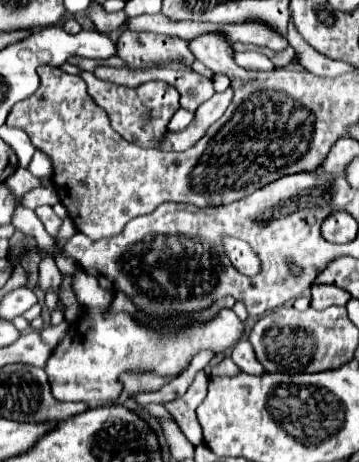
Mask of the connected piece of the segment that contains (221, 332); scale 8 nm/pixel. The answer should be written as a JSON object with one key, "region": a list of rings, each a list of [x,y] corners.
{"region":[[[77,271],[73,275],[73,293],[77,301],[81,301],[87,311],[85,317],[79,317],[71,323],[69,335],[55,347],[51,353],[45,373],[49,375],[53,397],[59,401],[81,401],[87,407],[103,407],[113,405],[121,395],[119,375],[123,371],[155,371],[159,375],[173,375],[183,369],[185,363],[193,359],[201,349],[213,349],[215,353],[233,347],[243,333],[243,323],[231,309],[223,309],[211,323],[199,325],[193,329],[185,329],[179,333],[153,333],[141,327],[127,313],[109,313],[109,305],[113,295],[97,285],[93,275],[85,275]]]}

